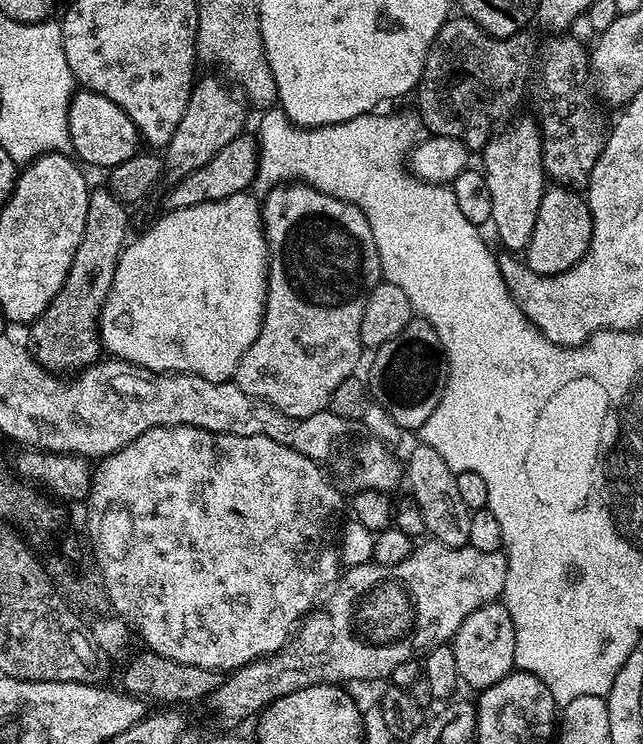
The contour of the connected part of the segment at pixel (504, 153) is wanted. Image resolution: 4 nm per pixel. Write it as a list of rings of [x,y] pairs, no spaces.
[[[531,115],[515,120],[508,122],[513,124],[505,123],[483,145],[482,171],[486,178],[486,186],[490,190],[490,202],[487,207],[490,209],[490,216],[492,212],[492,224],[496,227],[497,238],[505,244],[505,249],[524,250],[530,242],[530,234],[534,234],[534,222],[538,222],[538,206],[546,191],[546,175],[541,127]]]

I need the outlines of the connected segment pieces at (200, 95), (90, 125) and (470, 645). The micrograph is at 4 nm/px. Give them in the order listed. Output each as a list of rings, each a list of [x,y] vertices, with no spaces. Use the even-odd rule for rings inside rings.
[[[219,75],[217,76],[208,76],[205,80],[197,79],[193,83],[192,91],[188,93],[186,114],[182,114],[178,130],[174,130],[174,134],[166,141],[166,168],[167,171],[169,168],[173,172],[173,177],[179,178],[206,166],[206,162],[210,162],[210,158],[214,158],[214,154],[218,154],[222,146],[234,142],[234,138],[238,138],[245,131],[245,105],[240,105],[232,97],[233,89]]]
[[[73,91],[68,107],[68,129],[72,139],[71,151],[85,165],[93,164],[96,168],[104,168],[103,170],[111,170],[137,155],[139,148],[136,147],[142,144],[142,137],[132,119],[110,98],[97,92]]]
[[[503,603],[483,604],[481,608],[474,610],[474,614],[470,614],[466,622],[458,626],[450,643],[454,650],[454,662],[458,666],[461,685],[469,684],[470,687],[476,688],[475,690],[483,690],[494,686],[494,682],[502,682],[502,678],[506,678],[516,668],[514,622]]]

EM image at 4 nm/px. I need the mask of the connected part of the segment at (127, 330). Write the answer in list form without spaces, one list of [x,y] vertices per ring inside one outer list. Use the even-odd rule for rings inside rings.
[[[239,192],[234,194],[230,198],[222,198],[221,200],[207,200],[202,202],[198,206],[186,206],[185,208],[173,208],[165,211],[165,216],[160,216],[136,241],[133,239],[131,243],[125,247],[124,251],[120,253],[118,262],[116,263],[116,269],[114,270],[114,278],[112,279],[112,285],[108,291],[108,297],[104,303],[103,308],[100,309],[100,343],[103,351],[107,353],[109,357],[117,360],[125,360],[131,364],[137,364],[139,368],[149,368],[151,372],[191,372],[193,376],[201,376],[207,380],[213,380],[214,382],[228,382],[233,379],[238,370],[238,362],[242,358],[242,354],[246,354],[246,350],[251,344],[256,341],[258,334],[260,333],[260,327],[264,321],[264,303],[268,297],[268,261],[270,259],[268,255],[268,238],[264,234],[264,221],[262,219],[262,204],[255,195],[248,192]]]

